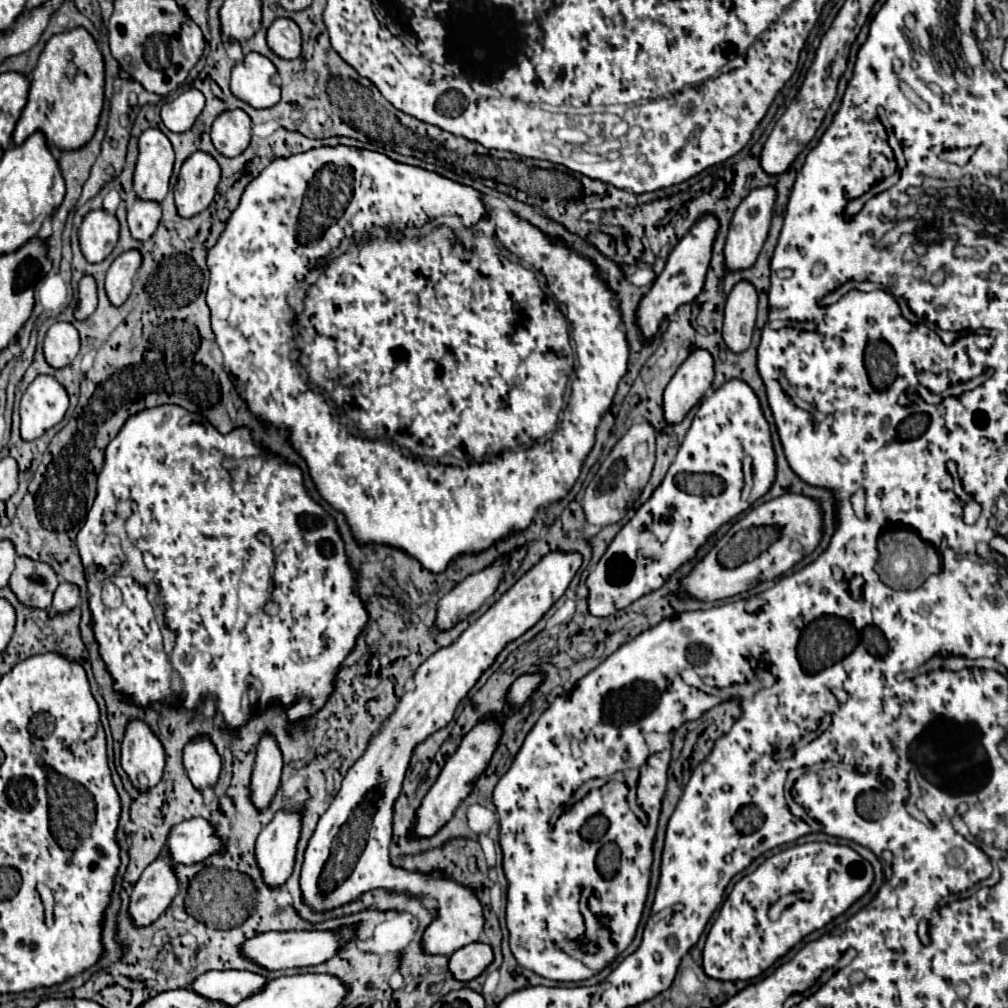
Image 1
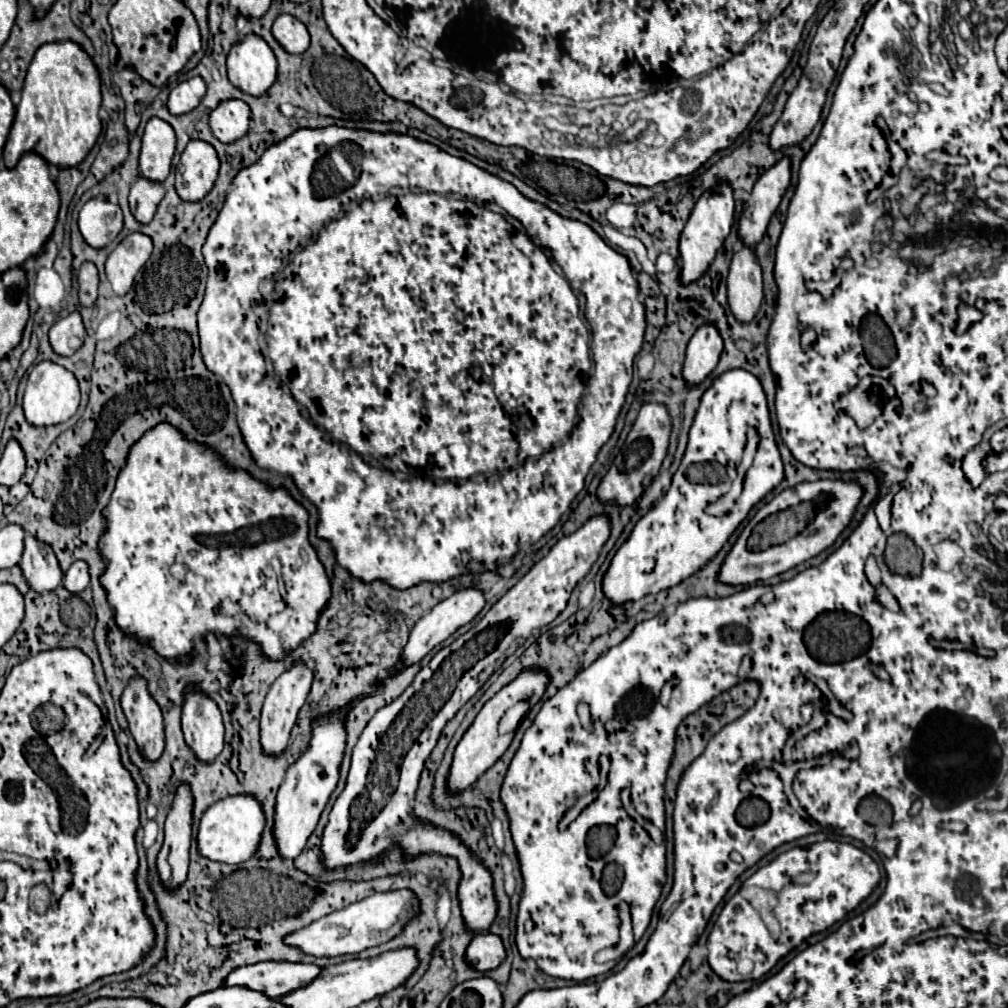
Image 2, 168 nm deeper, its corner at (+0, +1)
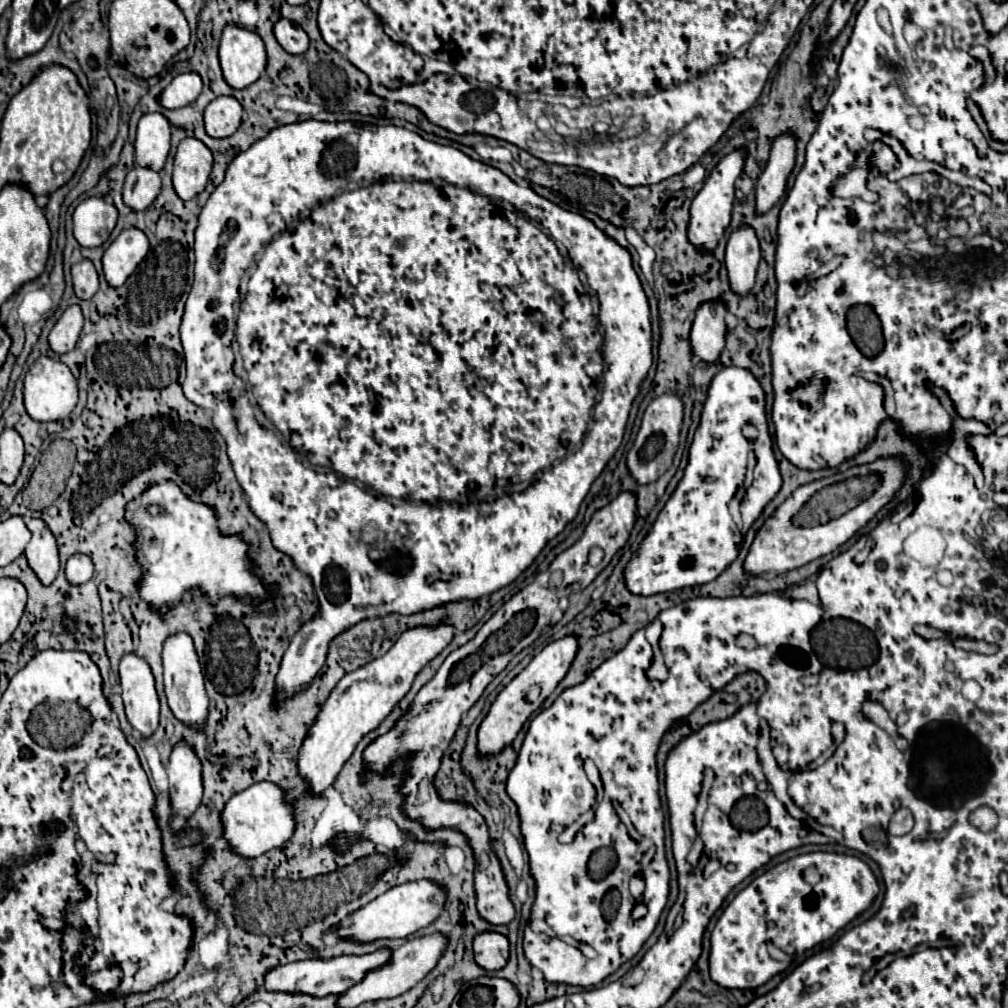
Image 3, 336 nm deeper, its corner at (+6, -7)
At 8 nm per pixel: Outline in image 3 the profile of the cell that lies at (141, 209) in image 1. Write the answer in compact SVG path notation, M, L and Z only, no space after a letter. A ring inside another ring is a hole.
M134 165L126 175L124 203L134 211L144 211L154 203L160 193L160 187L162 179L158 171Z

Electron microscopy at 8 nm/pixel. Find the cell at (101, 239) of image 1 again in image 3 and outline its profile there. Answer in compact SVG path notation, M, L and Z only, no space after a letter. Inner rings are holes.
M88 197L74 211L74 237L82 247L100 247L116 225L118 209L114 203Z

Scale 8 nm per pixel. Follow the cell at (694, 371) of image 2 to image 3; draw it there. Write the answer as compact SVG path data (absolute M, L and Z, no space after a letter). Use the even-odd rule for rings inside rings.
M706 301L696 309L696 319L692 325L692 351L706 363L712 363L718 359L720 351L724 349L726 341L726 317L728 309L724 303L718 301Z

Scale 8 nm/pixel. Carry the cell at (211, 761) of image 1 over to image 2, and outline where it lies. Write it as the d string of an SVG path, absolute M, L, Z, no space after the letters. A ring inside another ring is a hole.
M186 691L182 709L182 731L186 745L202 759L202 763L212 763L224 745L224 725L218 705L194 691Z

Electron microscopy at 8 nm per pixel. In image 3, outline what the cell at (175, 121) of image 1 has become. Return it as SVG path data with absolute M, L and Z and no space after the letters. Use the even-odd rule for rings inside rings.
M180 73L172 83L162 91L162 105L166 109L178 109L192 103L202 91L202 79L198 73Z

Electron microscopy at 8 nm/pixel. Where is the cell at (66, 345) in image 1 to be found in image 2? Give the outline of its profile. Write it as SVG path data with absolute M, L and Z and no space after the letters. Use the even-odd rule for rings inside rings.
M70 313L68 317L56 321L50 329L50 345L62 357L72 357L86 337L82 317L78 313Z

